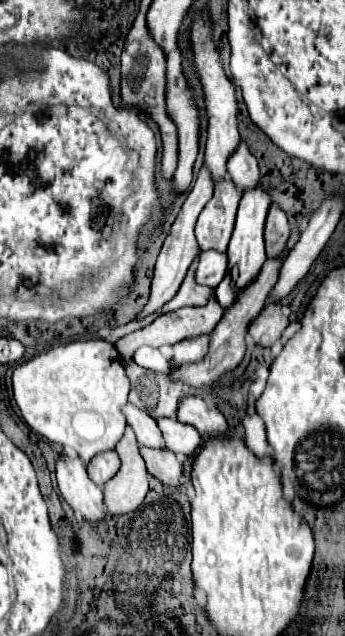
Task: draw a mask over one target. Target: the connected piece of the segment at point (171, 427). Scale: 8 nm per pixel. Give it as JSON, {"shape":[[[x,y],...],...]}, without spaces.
{"shape":[[[160,418],[156,420],[158,428],[162,430],[166,448],[170,448],[180,460],[196,454],[202,444],[200,434],[190,424],[180,424],[176,418]]]}

